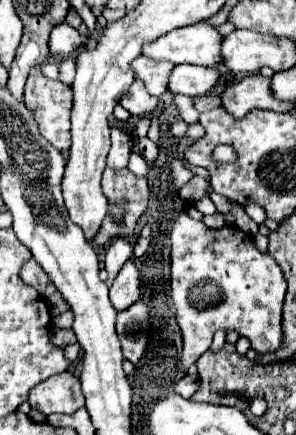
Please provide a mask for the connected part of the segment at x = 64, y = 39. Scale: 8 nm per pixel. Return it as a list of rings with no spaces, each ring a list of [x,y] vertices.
[[[63,22],[53,28],[51,40],[49,40],[49,52],[55,56],[69,56],[77,52],[83,42],[85,42],[83,36],[73,26]]]

